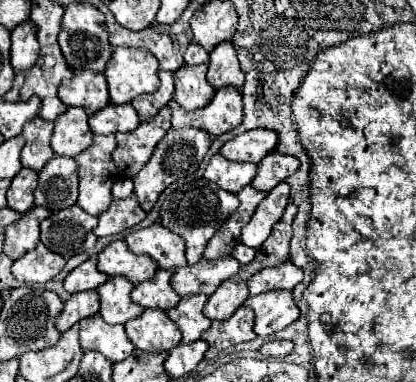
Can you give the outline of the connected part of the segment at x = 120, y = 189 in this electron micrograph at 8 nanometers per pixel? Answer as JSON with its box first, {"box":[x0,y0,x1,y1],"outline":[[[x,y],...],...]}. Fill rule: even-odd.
{"box":[113,178,133,198],"outline":[[[121,178],[113,184],[113,196],[115,198],[127,198],[127,196],[131,196],[131,192],[133,192],[131,178]]]}

